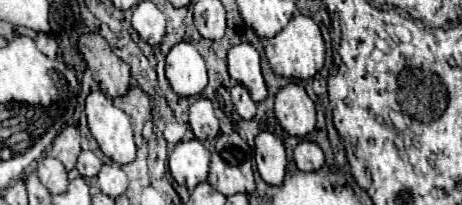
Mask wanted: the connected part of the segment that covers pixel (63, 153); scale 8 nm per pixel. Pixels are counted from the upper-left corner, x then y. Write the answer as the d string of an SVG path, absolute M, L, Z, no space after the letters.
M73 125L63 127L61 133L53 139L53 147L51 147L49 155L59 159L65 165L65 171L71 171L77 163L79 153L81 153L81 145L79 145L77 127L73 127Z

